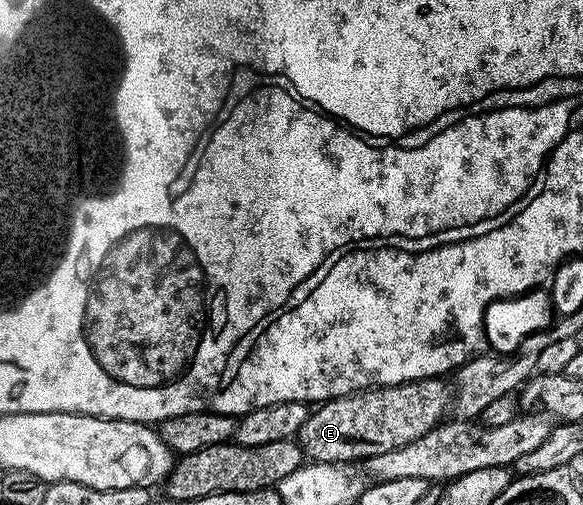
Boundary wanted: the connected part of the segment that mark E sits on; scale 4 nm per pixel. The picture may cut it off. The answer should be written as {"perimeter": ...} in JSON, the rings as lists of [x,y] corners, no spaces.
{"perimeter":[[[433,376],[423,380],[413,380],[407,384],[367,388],[365,392],[353,392],[350,396],[341,396],[335,400],[325,401],[311,411],[310,416],[300,426],[296,437],[302,448],[302,455],[307,461],[315,464],[349,464],[365,462],[376,454],[388,454],[388,450],[400,450],[408,442],[416,442],[428,430],[437,428],[443,423],[445,412],[452,408],[452,388],[445,379]]]}

